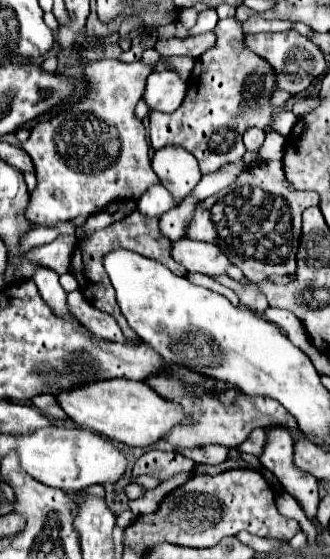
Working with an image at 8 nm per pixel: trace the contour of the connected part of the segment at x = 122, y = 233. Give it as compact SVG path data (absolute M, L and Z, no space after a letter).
M133 211L129 217L125 217L121 221L113 221L109 227L91 233L83 241L77 241L77 247L75 247L73 257L71 257L71 263L69 263L69 273L77 279L79 291L83 293L83 297L93 307L97 307L99 311L105 311L105 313L109 313L109 315L115 317L115 321L123 329L123 335L125 335L127 341L139 341L139 337L127 327L127 321L125 321L125 317L119 311L119 305L115 301L115 291L113 291L111 281L109 281L109 275L105 273L105 267L103 267L103 257L107 253L115 251L115 249L129 249L129 251L141 253L145 257L157 259L165 267L169 267L175 275L183 275L185 277L187 275L187 269L171 257L171 241L159 231L159 217L147 217L147 215L141 215L139 211Z

